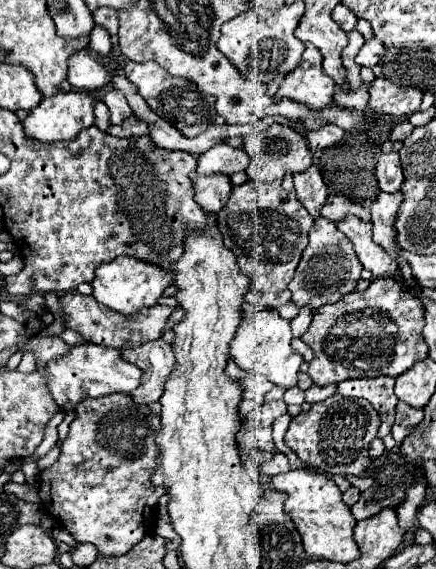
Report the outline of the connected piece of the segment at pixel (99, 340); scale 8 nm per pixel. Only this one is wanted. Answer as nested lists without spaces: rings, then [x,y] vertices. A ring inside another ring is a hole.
[[[77,290],[59,296],[59,304],[61,304],[61,310],[65,312],[65,328],[75,330],[77,334],[81,334],[83,340],[87,340],[91,344],[119,348],[119,350],[135,348],[145,342],[161,338],[161,330],[169,318],[169,314],[173,312],[171,306],[153,306],[149,310],[139,310],[133,316],[125,316],[125,314],[119,314],[115,310],[101,306],[93,296],[83,296]]]

